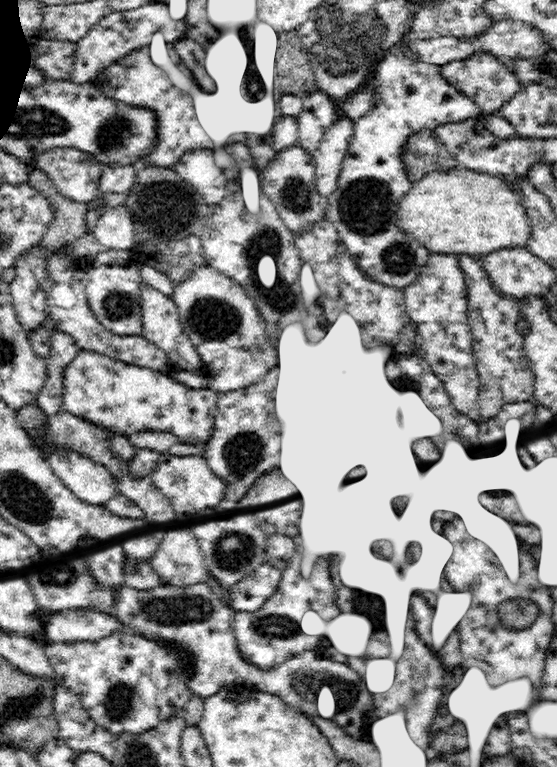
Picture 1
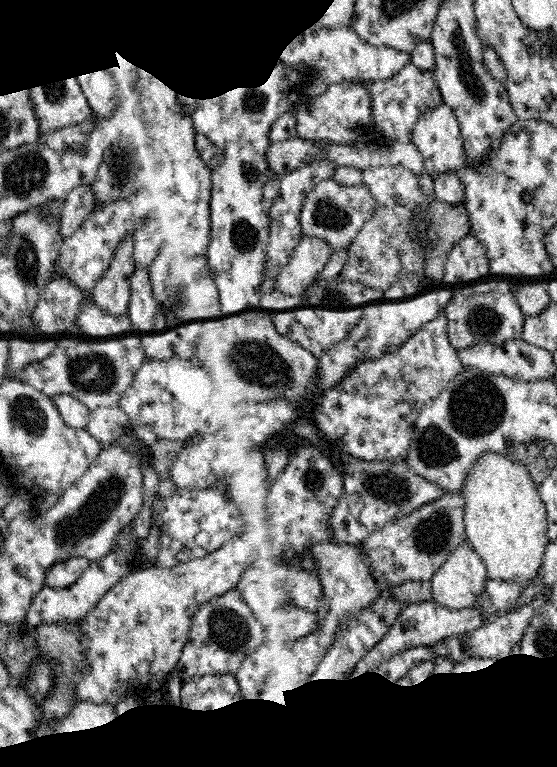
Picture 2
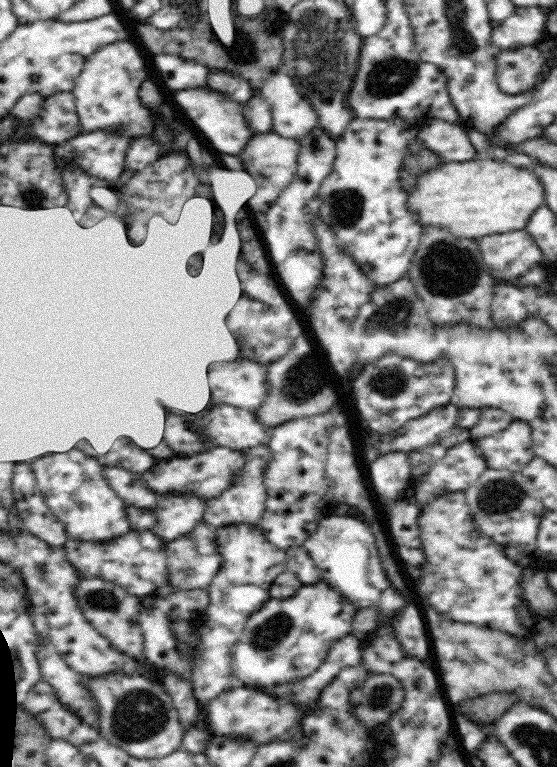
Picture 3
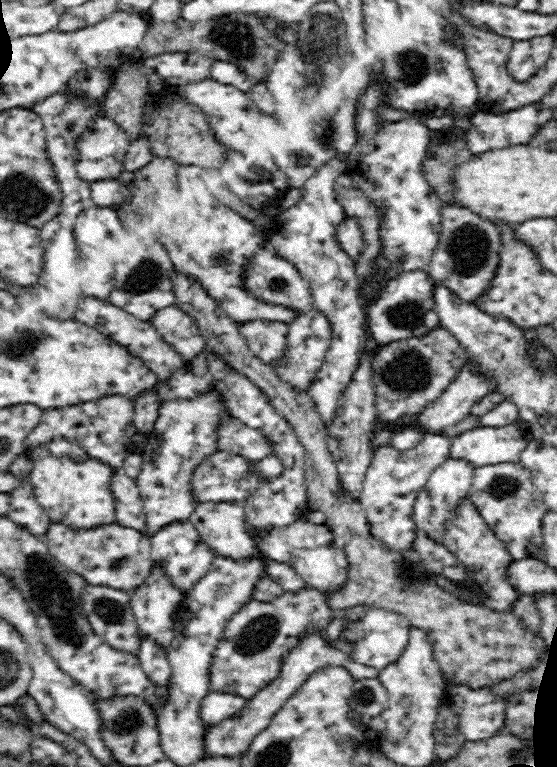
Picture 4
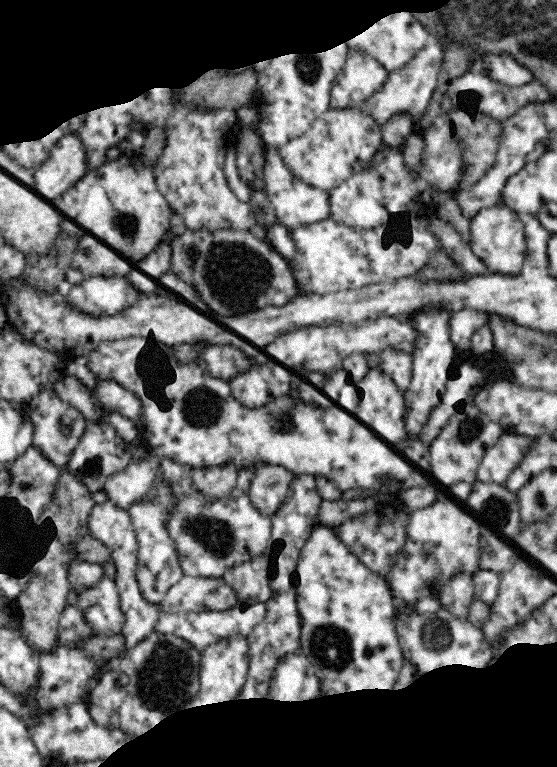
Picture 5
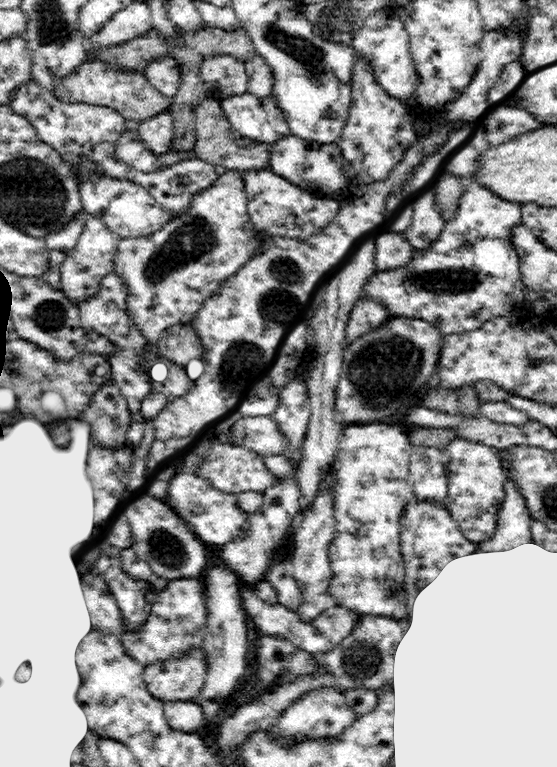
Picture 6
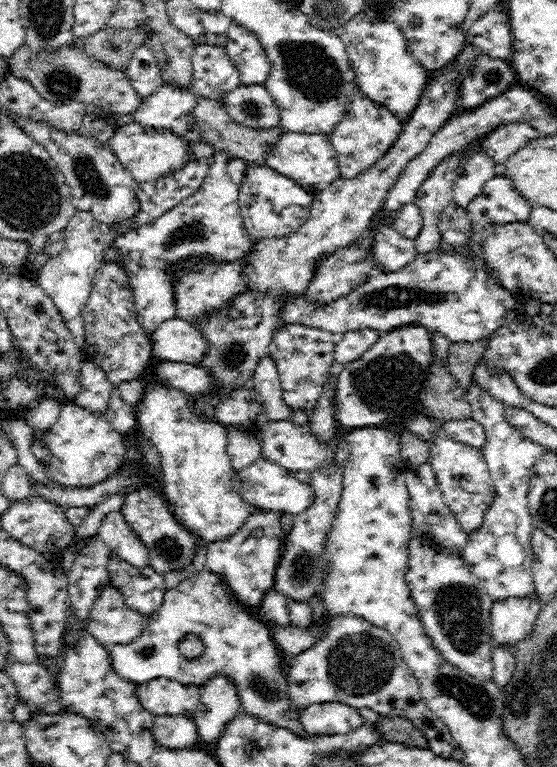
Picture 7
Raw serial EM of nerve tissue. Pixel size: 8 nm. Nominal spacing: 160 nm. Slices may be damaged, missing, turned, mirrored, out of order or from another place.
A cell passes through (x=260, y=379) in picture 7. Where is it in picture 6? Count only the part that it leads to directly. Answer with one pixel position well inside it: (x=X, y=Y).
(x=257, y=395)

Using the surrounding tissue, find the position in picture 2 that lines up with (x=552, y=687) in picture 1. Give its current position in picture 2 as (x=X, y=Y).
(x=43, y=729)

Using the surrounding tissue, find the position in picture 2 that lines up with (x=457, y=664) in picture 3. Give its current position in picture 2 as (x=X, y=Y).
(x=59, y=630)

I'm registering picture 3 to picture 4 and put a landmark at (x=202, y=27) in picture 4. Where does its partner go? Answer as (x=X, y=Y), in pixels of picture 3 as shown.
(x=184, y=31)

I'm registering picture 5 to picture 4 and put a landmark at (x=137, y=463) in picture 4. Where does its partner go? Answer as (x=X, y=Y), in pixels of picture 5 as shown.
(x=409, y=489)

